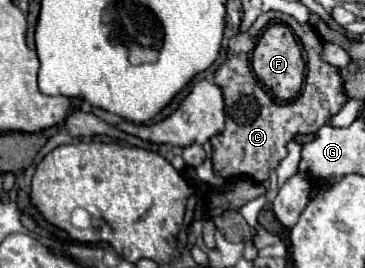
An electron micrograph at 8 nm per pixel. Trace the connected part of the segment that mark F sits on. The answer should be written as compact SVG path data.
M270 25L258 39L252 53L252 69L262 85L280 101L292 101L298 97L304 81L304 59L300 55L300 45L296 43L288 25Z

